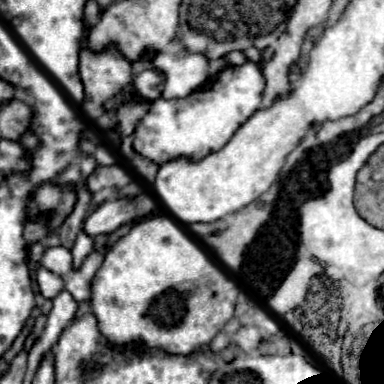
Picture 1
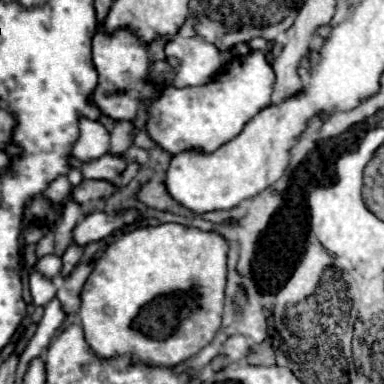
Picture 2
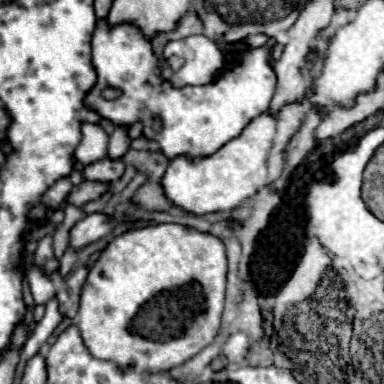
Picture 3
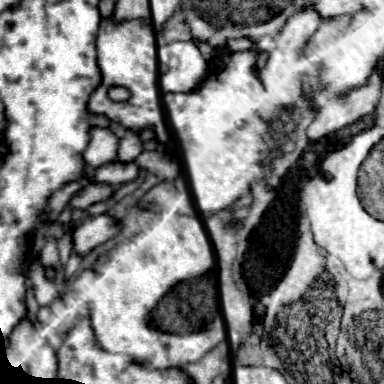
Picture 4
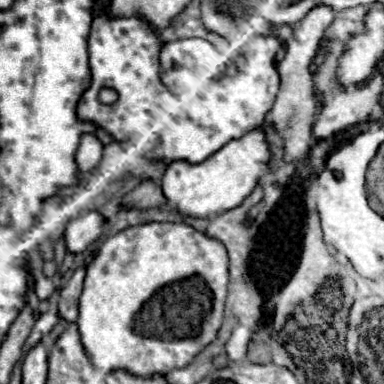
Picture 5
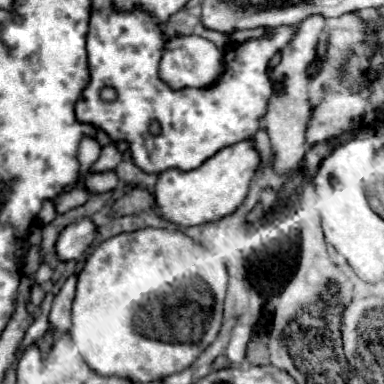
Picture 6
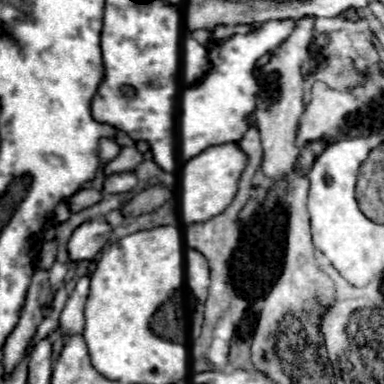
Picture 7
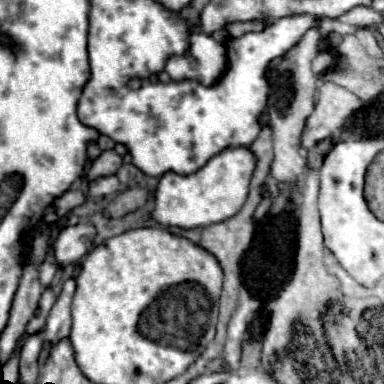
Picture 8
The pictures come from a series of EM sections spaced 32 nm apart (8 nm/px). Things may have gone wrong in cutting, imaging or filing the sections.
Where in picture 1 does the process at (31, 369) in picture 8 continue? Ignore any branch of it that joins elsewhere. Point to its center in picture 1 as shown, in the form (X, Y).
(43, 383)

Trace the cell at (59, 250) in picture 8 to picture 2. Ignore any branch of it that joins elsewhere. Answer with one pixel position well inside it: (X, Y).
(97, 226)

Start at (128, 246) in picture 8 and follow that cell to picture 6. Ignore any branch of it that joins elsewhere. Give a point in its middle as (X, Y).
(151, 298)

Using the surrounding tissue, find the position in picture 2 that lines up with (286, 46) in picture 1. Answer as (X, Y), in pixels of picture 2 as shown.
(293, 40)

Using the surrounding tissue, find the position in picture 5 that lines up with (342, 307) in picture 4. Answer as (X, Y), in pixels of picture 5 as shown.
(354, 305)

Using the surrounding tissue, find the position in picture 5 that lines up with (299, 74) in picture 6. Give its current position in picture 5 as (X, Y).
(305, 69)

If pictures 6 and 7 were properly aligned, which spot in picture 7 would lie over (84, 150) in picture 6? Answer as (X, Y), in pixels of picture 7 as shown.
(102, 148)

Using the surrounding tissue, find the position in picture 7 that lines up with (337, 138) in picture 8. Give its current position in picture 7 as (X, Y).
(329, 138)

